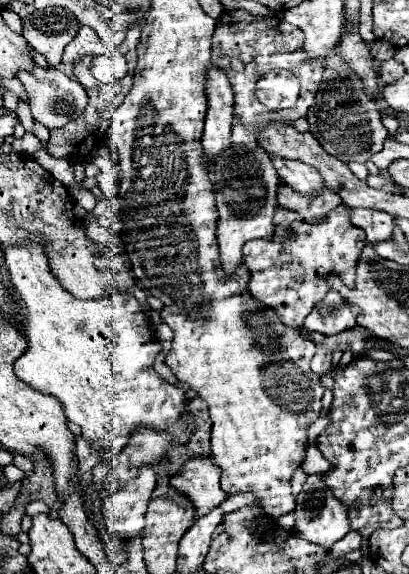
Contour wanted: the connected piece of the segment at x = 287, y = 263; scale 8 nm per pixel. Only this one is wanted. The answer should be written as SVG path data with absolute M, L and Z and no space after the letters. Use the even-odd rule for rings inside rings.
M338 205L332 213L328 213L326 221L312 225L300 219L296 211L278 207L272 239L254 239L244 245L244 263L250 271L248 293L264 307L274 309L284 325L298 329L312 307L330 291L326 277L338 275L344 279L346 287L354 289L356 265L366 245L366 237L364 231L354 227L348 217L348 207ZM288 229L296 229L296 233L288 237ZM304 283L308 283L308 289L304 289Z

